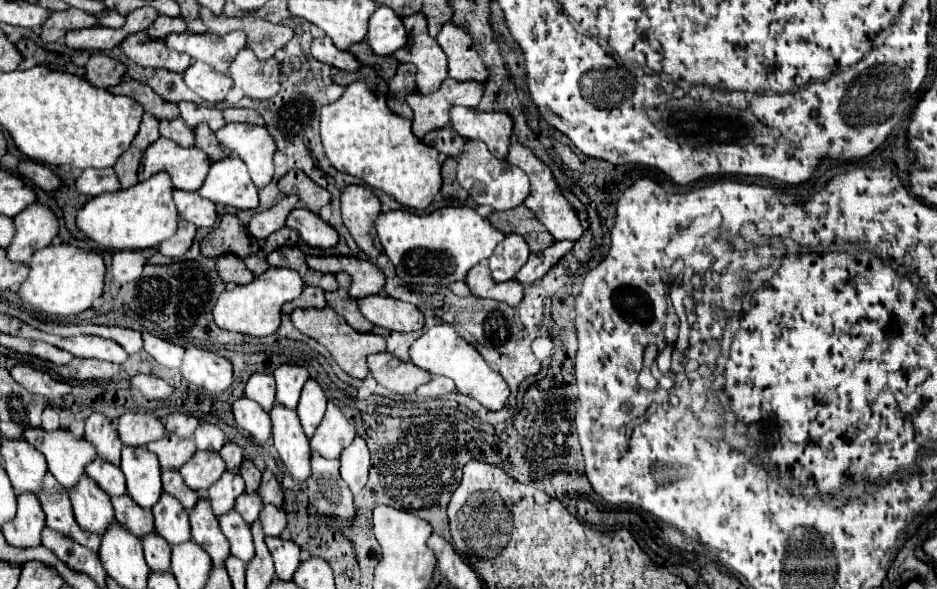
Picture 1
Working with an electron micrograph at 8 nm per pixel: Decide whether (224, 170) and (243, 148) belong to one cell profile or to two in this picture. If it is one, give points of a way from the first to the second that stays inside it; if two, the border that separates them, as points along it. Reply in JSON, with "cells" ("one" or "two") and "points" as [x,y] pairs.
{"cells":"two","points":[[230,154],[236,155],[246,164],[250,178],[258,190]]}

